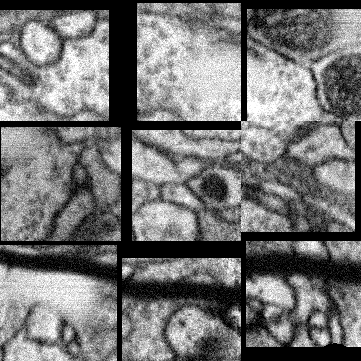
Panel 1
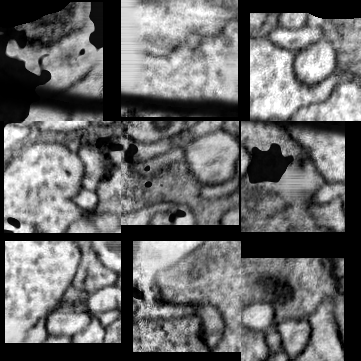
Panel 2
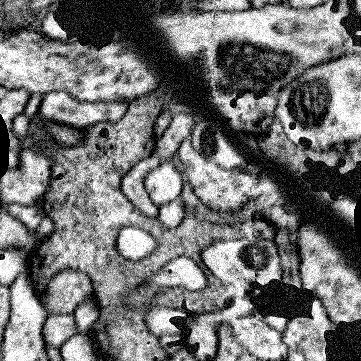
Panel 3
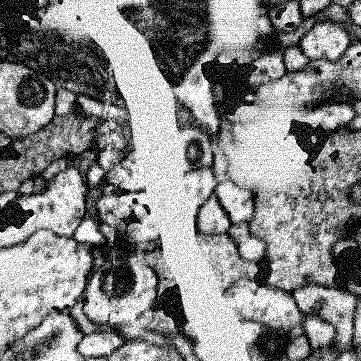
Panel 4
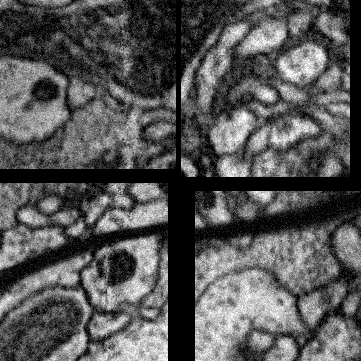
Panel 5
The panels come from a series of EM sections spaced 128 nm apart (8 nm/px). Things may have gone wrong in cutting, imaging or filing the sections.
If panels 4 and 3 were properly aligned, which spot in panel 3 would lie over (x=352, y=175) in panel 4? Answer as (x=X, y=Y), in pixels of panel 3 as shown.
(x=43, y=160)

